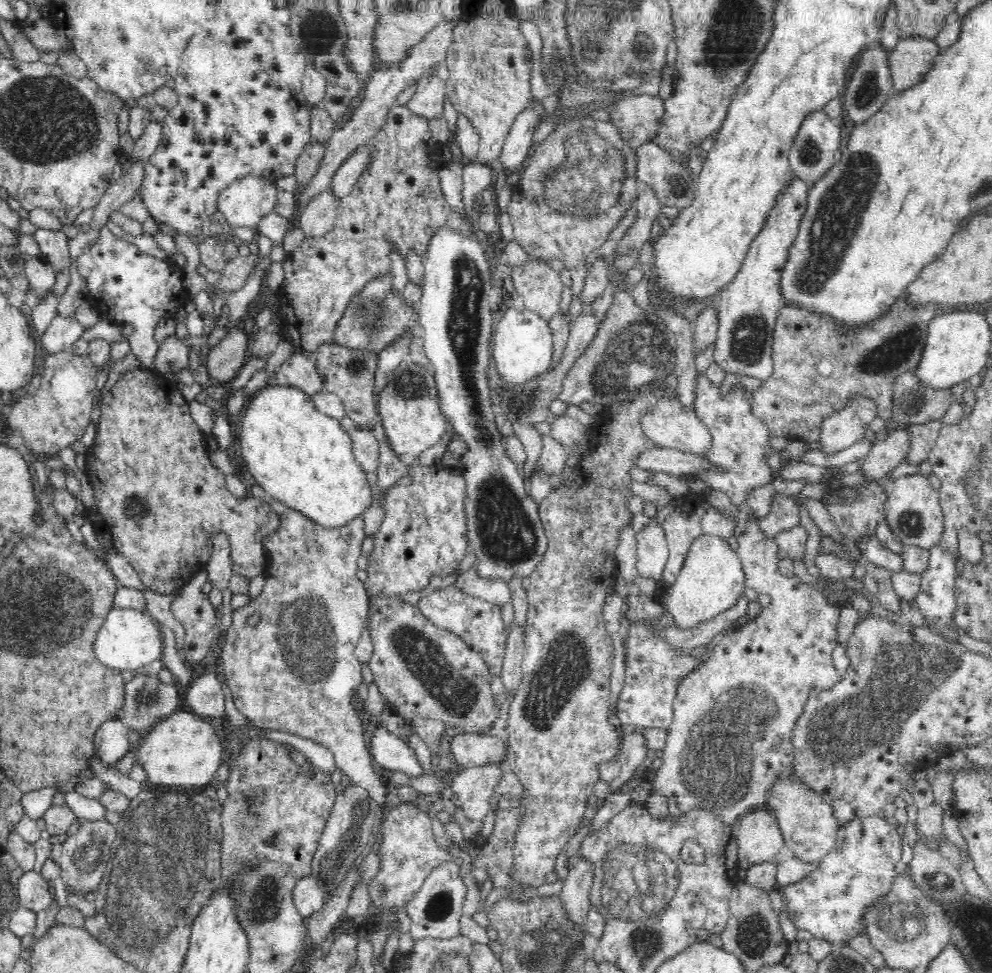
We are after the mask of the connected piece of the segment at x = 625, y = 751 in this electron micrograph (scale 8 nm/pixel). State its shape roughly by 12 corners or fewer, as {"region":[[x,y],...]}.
{"region":[[640,729],[621,735],[615,762],[620,774],[610,783],[619,792],[637,780],[647,758],[646,735]]}

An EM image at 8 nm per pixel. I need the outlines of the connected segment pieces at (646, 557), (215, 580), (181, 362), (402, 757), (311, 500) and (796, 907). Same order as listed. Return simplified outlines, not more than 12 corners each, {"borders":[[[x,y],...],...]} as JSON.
{"borders":[[[663,524],[636,532],[637,574],[657,580],[669,557]],[[215,534],[213,550],[204,570],[210,586],[226,590],[235,577],[229,540]],[[179,336],[157,343],[151,364],[158,373],[188,368],[188,347]],[[384,726],[368,738],[381,772],[424,774],[414,750]],[[269,383],[240,421],[274,500],[326,529],[373,488],[340,420]],[[882,815],[837,829],[780,888],[797,930],[848,945],[890,892],[903,833]]]}

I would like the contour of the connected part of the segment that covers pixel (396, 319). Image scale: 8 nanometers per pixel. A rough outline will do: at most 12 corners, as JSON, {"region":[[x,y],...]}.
{"region":[[388,272],[350,295],[332,343],[379,355],[418,330]]}

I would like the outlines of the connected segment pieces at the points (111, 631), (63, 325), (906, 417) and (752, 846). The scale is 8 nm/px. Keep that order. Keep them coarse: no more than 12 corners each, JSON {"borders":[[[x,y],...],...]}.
{"borders":[[[114,607],[94,646],[109,668],[138,672],[161,659],[158,622]],[[57,314],[41,344],[48,353],[70,350],[88,328]],[[902,373],[892,391],[895,425],[941,419],[956,402]],[[766,807],[736,822],[738,860],[754,866],[774,859],[786,844]]]}

